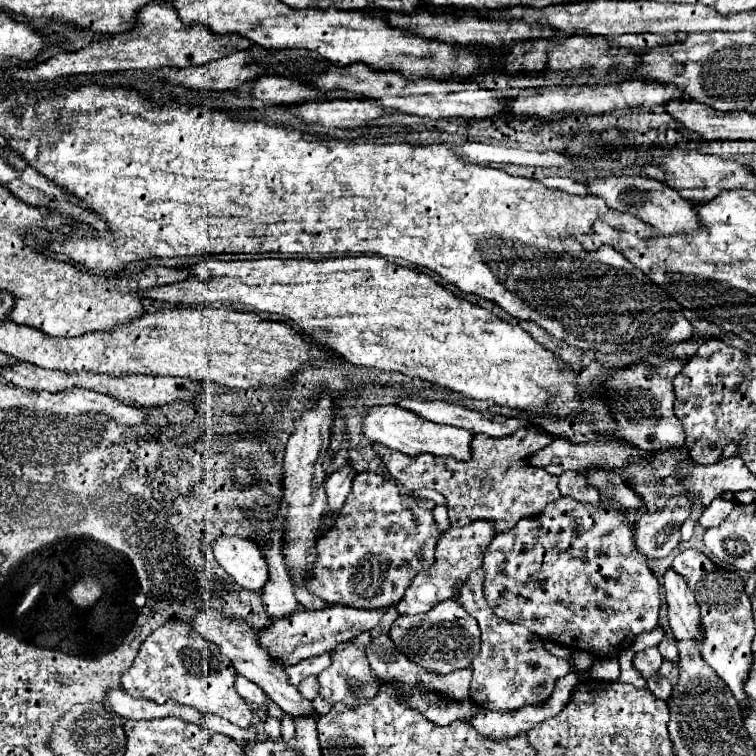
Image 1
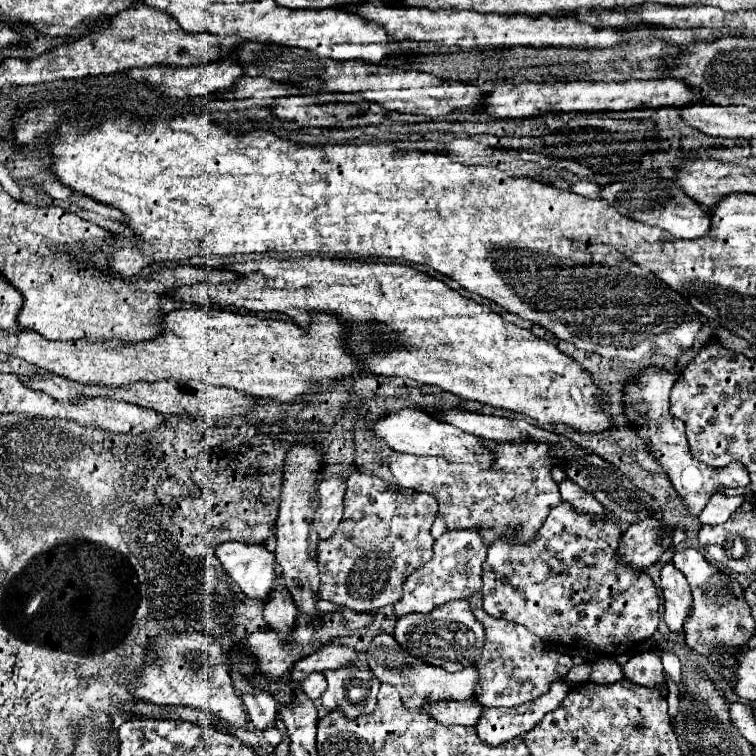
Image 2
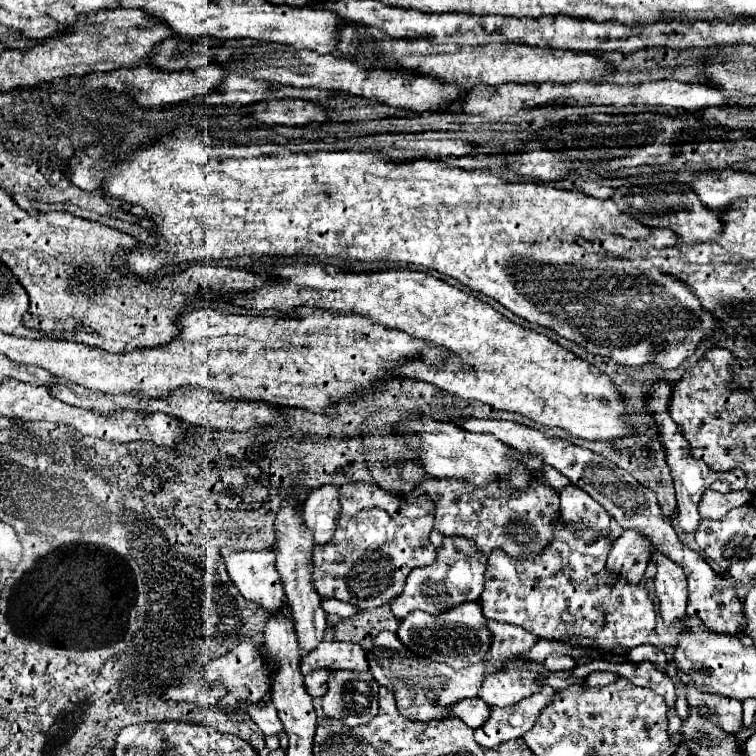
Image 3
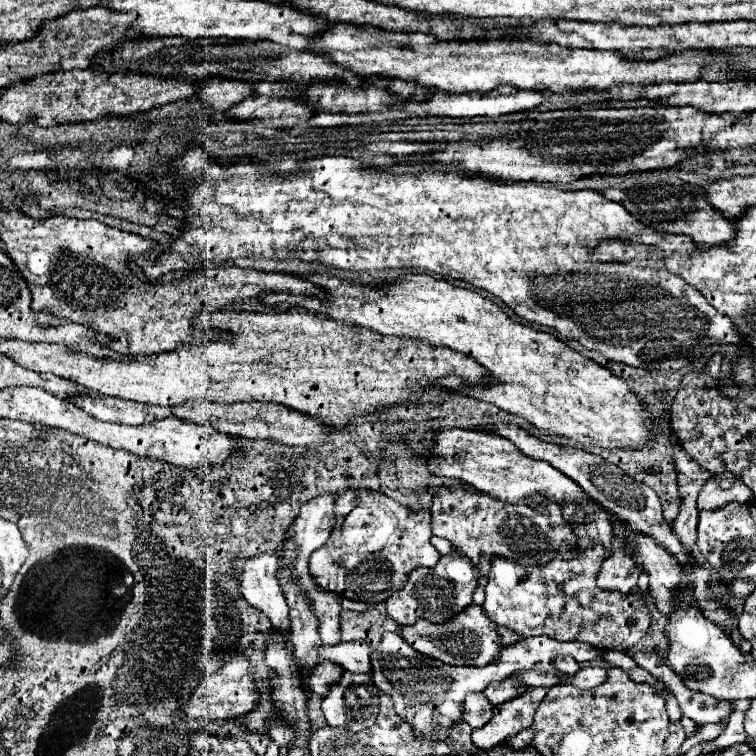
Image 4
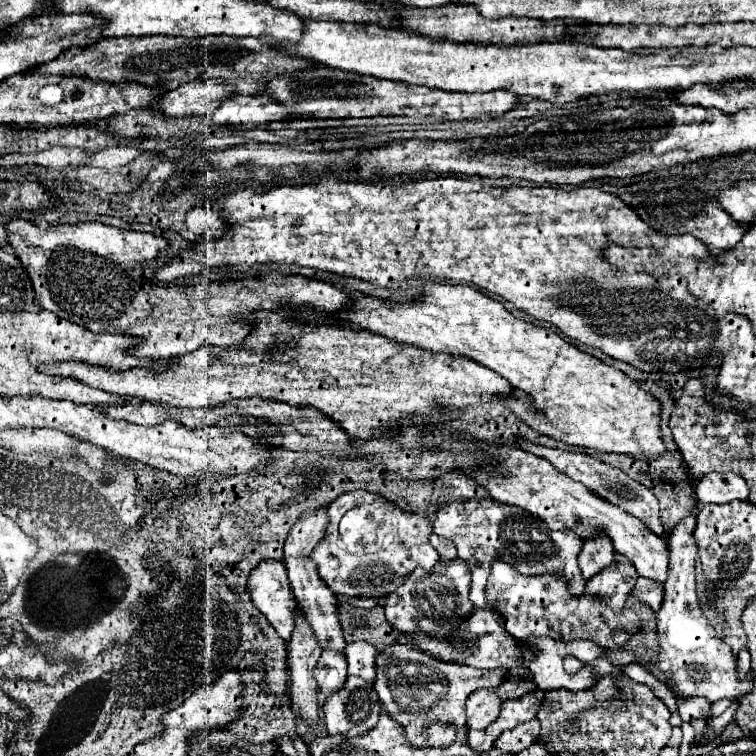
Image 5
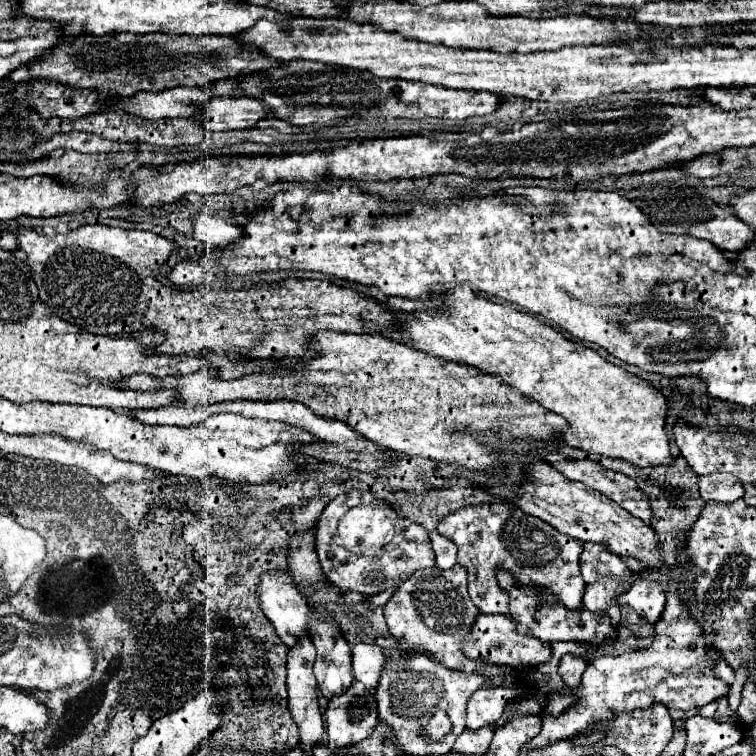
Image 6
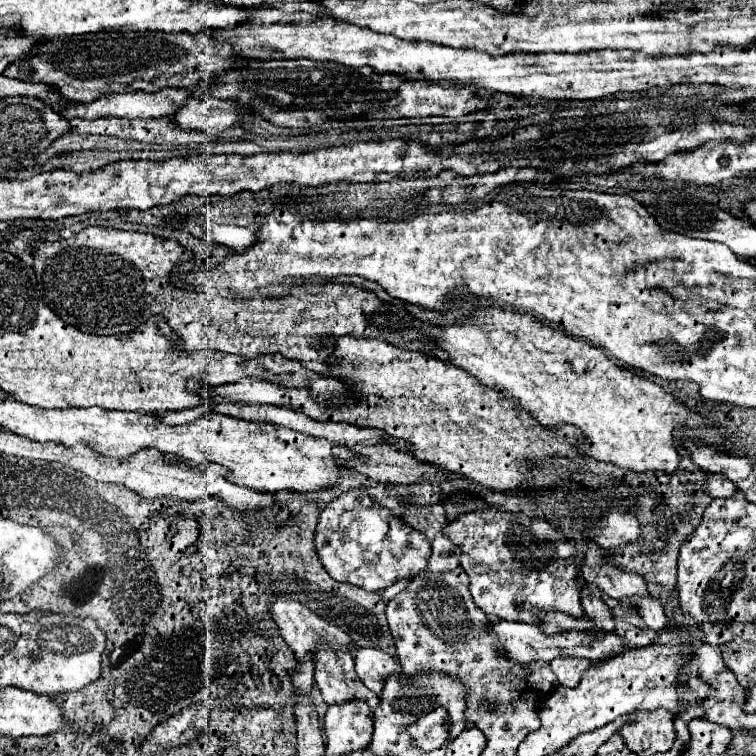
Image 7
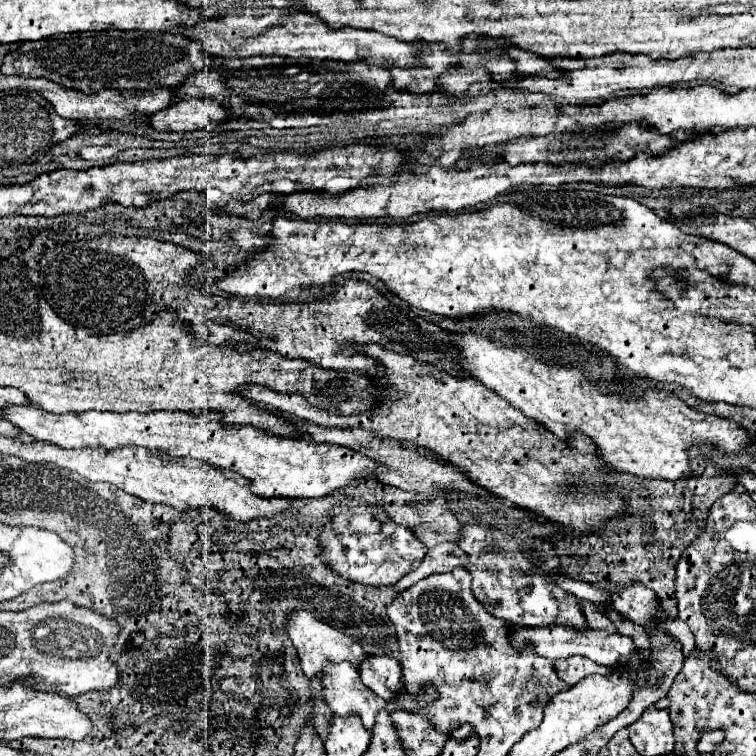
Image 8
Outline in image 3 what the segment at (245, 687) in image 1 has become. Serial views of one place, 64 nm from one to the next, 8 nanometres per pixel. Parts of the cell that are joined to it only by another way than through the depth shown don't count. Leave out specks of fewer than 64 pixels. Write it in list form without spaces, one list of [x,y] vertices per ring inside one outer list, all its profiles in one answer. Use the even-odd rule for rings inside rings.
[[[256,702],[248,706],[248,716],[252,718],[252,722],[258,726],[258,730],[266,736],[270,734],[280,734],[282,724],[276,716],[276,708],[272,702]]]

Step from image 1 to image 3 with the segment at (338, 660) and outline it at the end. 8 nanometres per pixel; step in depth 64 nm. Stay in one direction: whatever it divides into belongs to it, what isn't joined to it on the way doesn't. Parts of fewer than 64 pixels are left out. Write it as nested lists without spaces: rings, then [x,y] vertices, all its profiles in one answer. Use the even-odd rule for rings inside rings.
[[[332,672],[328,678],[328,692],[322,698],[322,708],[326,716],[336,716],[336,720],[344,720],[348,726],[358,726],[378,712],[378,684],[370,672]]]

